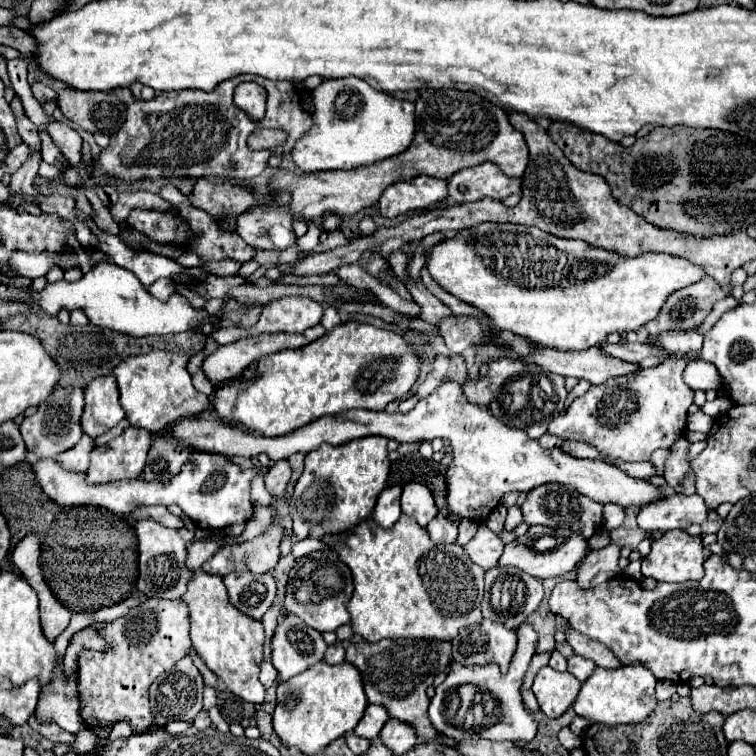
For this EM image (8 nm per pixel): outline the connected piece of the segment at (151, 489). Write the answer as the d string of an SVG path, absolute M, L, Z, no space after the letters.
M195 452L193 460L171 480L171 482L145 482L137 480L119 480L111 484L89 484L85 482L85 474L71 474L65 472L55 460L41 458L35 464L35 476L39 476L39 484L51 500L63 506L75 504L95 504L103 506L119 516L127 516L131 510L139 506L171 506L177 504L183 514L187 514L195 526L205 530L225 530L229 526L247 526L253 516L253 502L251 502L251 482L253 478L263 472L267 474L267 466L251 466L241 468L237 464L227 462L219 454L205 454Z

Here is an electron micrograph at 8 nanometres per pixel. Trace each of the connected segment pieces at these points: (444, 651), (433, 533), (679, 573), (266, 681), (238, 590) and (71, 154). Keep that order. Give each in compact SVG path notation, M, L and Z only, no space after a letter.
M381 640L377 644L361 642L347 648L347 662L351 662L363 676L367 700L371 704L383 704L391 718L411 724L421 742L441 742L445 736L435 732L429 716L427 688L435 676L445 672L451 662L451 644L441 640Z
M437 516L427 524L427 532L435 544L451 544L457 540L457 522Z
M667 530L657 540L653 540L649 556L643 558L641 572L647 578L655 578L657 582L701 580L703 562L705 562L705 548L703 548L701 536L689 536L685 530Z
M263 662L263 664L261 664L261 674L259 674L261 684L263 684L265 688L269 688L269 686L275 682L275 678L277 678L277 670L273 668L273 664L271 664L271 662Z
M231 572L223 576L223 584L227 586L229 602L255 620L261 620L273 604L275 580L269 572L259 576L251 572Z
M57 120L47 122L45 126L47 126L47 132L49 132L53 144L61 150L61 154L65 156L65 160L77 164L77 160L81 160L81 144L83 144L81 136L73 128L63 126Z

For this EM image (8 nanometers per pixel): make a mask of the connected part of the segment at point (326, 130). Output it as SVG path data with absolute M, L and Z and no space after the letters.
M341 78L341 80L323 80L313 90L313 128L307 136L303 136L293 148L295 164L305 172L319 172L319 170L353 170L357 166L365 166L389 156L403 152L415 134L415 106L407 100L397 100L391 94L375 92L369 84L359 78Z

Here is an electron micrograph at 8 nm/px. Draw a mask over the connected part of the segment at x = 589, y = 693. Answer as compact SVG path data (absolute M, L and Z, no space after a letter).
M623 666L617 670L603 670L595 668L587 682L583 682L579 696L573 704L577 716L587 718L589 722L617 726L617 724L631 724L641 722L645 716L655 708L655 684L657 679L643 666Z

